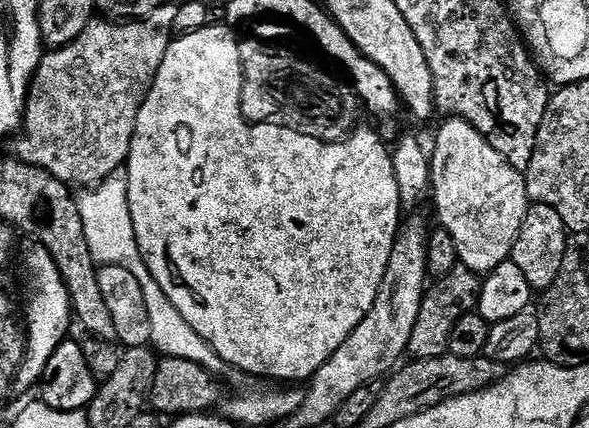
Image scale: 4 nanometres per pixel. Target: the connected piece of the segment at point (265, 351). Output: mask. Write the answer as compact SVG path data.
M207 25L198 31L179 35L171 42L168 53L164 53L164 61L156 73L154 84L150 86L148 97L136 117L134 136L130 142L130 158L124 167L128 181L128 205L132 213L132 225L136 233L138 248L142 254L142 261L150 270L157 290L160 289L166 294L167 301L178 310L176 312L177 318L188 321L188 325L192 325L192 329L196 329L198 336L218 354L219 359L227 368L235 367L236 370L243 371L246 375L259 375L262 379L283 379L284 382L290 383L286 385L294 385L297 379L303 379L303 381L313 379L314 374L332 357L332 353L336 353L336 349L340 349L340 345L344 345L344 341L352 333L352 329L356 329L356 325L360 325L360 321L364 321L368 309L372 309L372 305L376 301L376 293L380 289L382 278L388 269L388 257L392 253L394 242L398 240L400 224L404 219L402 216L404 206L402 203L294 203L294 191L290 191L290 179L286 179L286 175L290 175L290 159L294 159L294 147L290 147L290 143L294 143L294 139L286 139L286 135L282 137L282 133L288 133L288 130L274 131L274 127L254 127L254 131L250 131L250 127L242 127L242 119L238 119L238 51L234 51L234 43L230 43L231 28L226 25L221 26Z

